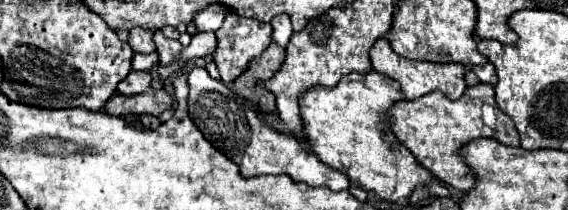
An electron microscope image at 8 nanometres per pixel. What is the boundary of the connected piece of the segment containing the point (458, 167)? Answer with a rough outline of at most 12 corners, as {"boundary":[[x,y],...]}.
{"boundary":[[494,87],[396,101],[390,131],[432,177],[476,183],[458,155],[480,137],[520,145]]}

